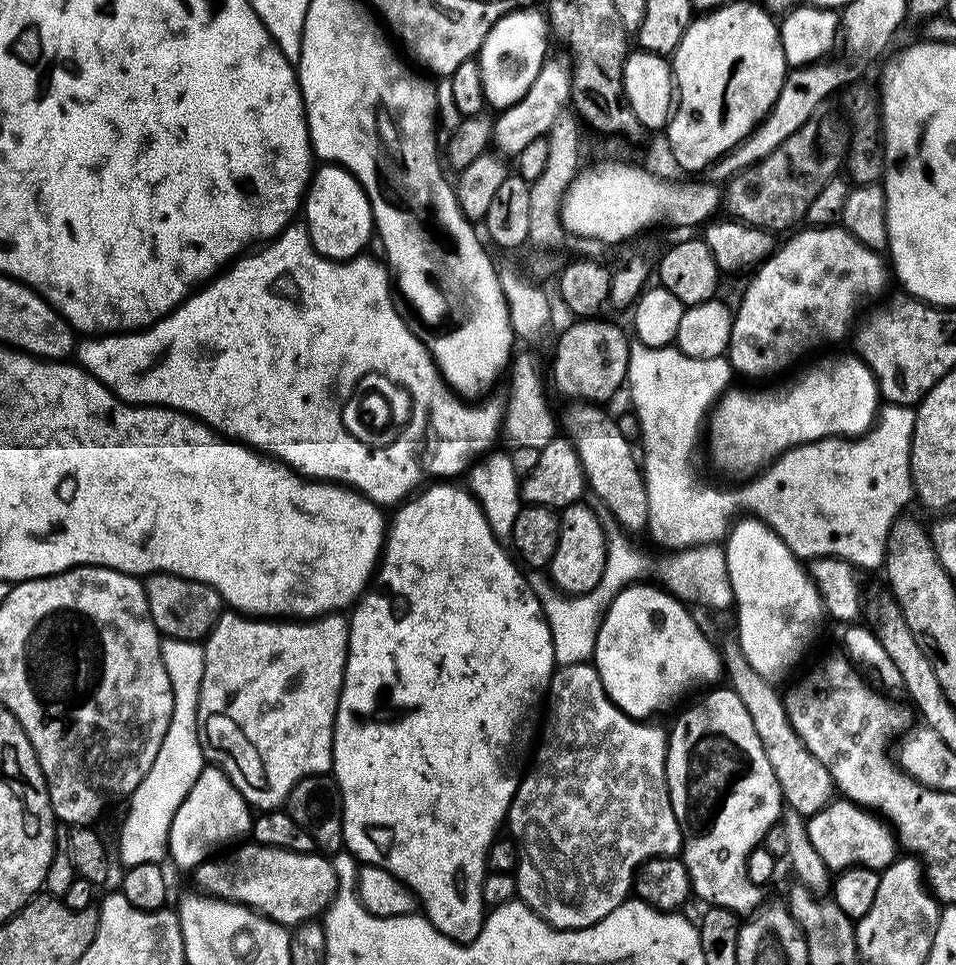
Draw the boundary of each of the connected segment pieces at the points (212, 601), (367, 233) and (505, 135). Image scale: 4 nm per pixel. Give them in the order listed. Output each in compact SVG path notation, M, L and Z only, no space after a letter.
M152 572L149 577L143 581L144 593L157 630L174 640L203 641L222 615L222 601L217 592L208 584L187 580L184 576Z
M324 162L313 171L302 201L302 220L307 227L308 237L312 239L313 248L328 260L350 260L361 255L367 249L364 247L368 239L374 236L372 204L368 201L368 195L347 168L341 168L338 164Z
M545 59L543 66L538 70L538 78L534 78L530 90L526 90L526 94L522 94L522 98L514 102L514 106L503 109L493 119L491 143L494 148L496 146L497 153L516 158L528 144L543 137L551 128L552 121L565 111L572 93L572 78L565 65L563 68L558 61L552 59Z

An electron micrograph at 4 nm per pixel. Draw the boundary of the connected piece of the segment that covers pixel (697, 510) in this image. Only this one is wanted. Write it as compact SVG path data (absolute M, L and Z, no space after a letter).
M636 342L629 347L624 388L626 392L628 390L628 396L634 408L632 412L636 421L636 434L640 436L640 444L638 440L640 465L641 472L644 475L644 488L647 490L647 526L645 528L647 536L649 535L656 545L662 548L668 548L664 550L670 552L681 548L700 547L702 544L716 544L727 537L730 530L730 521L733 519L732 512L740 511L740 514L751 514L755 519L764 521L769 529L779 536L780 541L798 558L805 558L804 556L808 556L807 558L836 557L840 560L848 561L851 565L860 570L864 570L864 568L879 569L884 562L884 547L886 546L886 538L888 537L888 528L885 527L885 525L889 523L888 512L893 511L892 513L896 514L903 513L905 509L907 509L904 507L914 500L910 454L911 438L914 434L915 407L906 404L885 403L883 407L879 409L875 424L873 424L863 436L855 438L828 437L824 440L816 440L810 444L800 444L796 448L790 449L789 452L783 452L782 455L771 461L763 471L753 475L751 479L749 479L753 479L749 484L744 484L741 488L736 488L733 492L728 492L726 490L703 486L703 484L699 482L692 462L692 454L696 446L696 436L692 432L684 432L684 428L690 428L697 424L698 410L705 409L705 411L707 411L715 403L715 400L719 399L720 396L728 390L733 378L734 373L732 367L729 365L725 355L710 357L708 359L696 359L684 355L684 353L680 352L679 349L674 346L650 348Z

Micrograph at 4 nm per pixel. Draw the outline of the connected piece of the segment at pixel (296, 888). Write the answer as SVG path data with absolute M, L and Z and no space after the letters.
M244 842L232 849L233 852L217 860L208 858L195 867L195 887L201 893L218 900L244 904L274 923L285 926L295 926L319 917L336 897L336 868L326 857L319 856L319 851L292 852L288 848L275 848L259 842Z

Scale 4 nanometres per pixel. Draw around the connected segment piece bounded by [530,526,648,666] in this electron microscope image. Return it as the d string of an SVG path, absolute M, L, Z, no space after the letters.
M619 526L613 529L609 529L606 534L608 538L606 570L602 570L602 578L598 578L598 584L589 592L584 592L581 596L570 596L556 591L547 579L531 581L530 587L536 593L544 613L544 620L548 623L557 665L587 664L593 659L596 651L596 635L600 623L604 621L604 613L608 611L608 603L623 588L637 583L643 577L640 575L648 568L647 558L627 540L629 537L625 529Z

